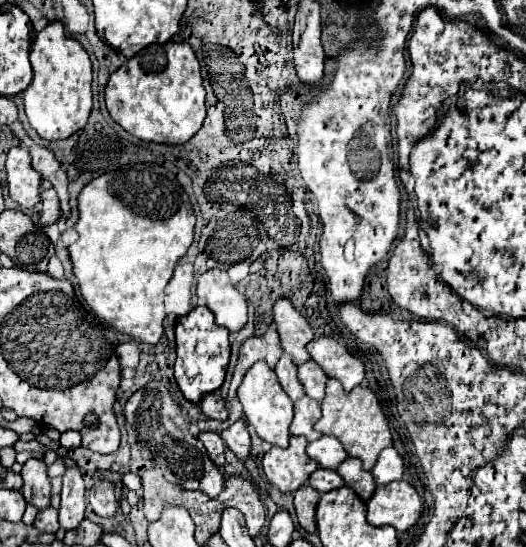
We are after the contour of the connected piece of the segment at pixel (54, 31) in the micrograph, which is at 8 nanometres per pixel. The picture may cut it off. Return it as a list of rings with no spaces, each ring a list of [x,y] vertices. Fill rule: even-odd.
[[[49,23],[41,33],[37,33],[37,39],[31,47],[31,65],[33,81],[23,95],[27,119],[39,137],[57,141],[67,139],[83,129],[93,107],[91,59],[75,37],[65,35],[63,23]]]

